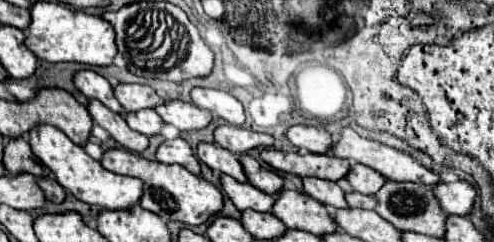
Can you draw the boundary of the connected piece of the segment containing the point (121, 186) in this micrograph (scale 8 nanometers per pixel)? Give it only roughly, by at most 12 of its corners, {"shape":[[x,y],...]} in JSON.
{"shape":[[34,125],[32,153],[76,199],[130,209],[142,181],[110,173],[58,127]]}

